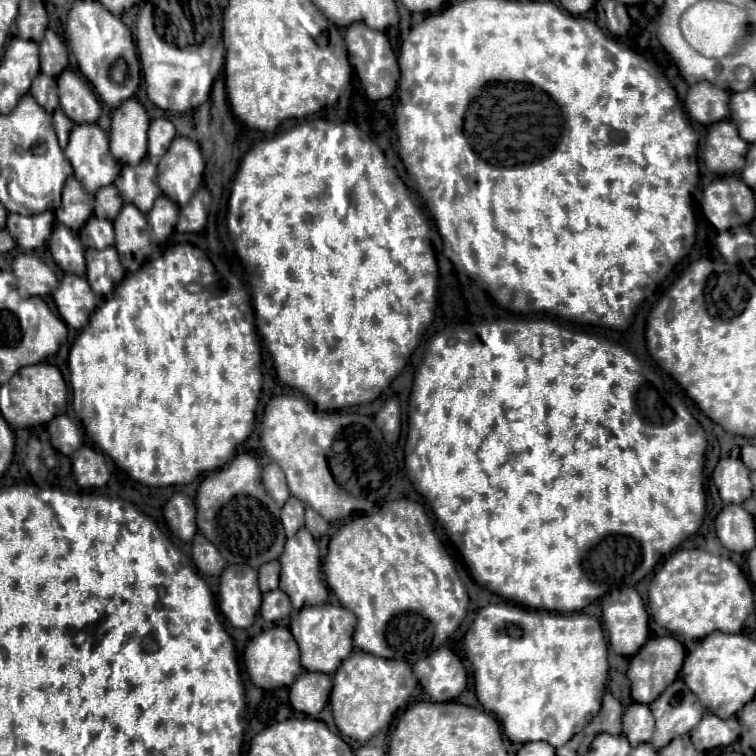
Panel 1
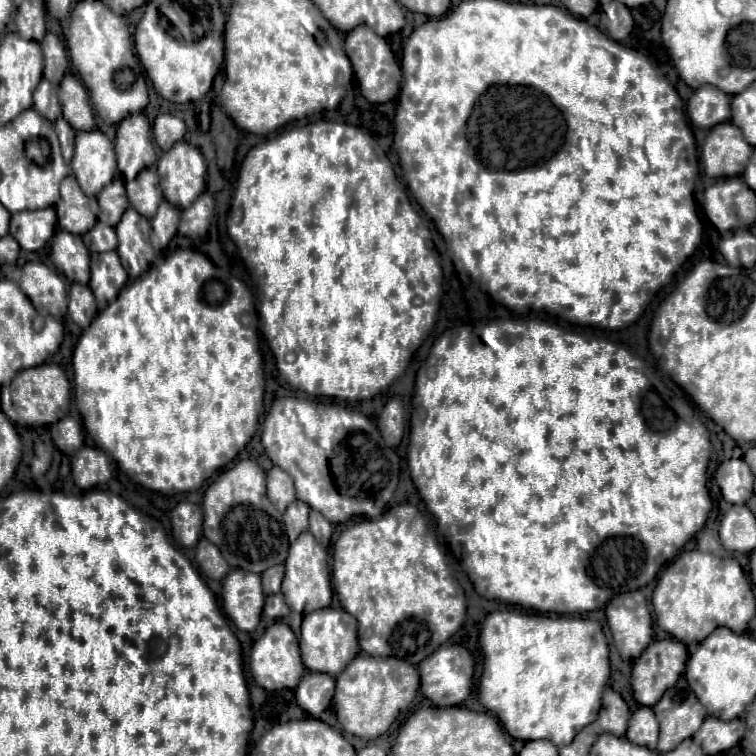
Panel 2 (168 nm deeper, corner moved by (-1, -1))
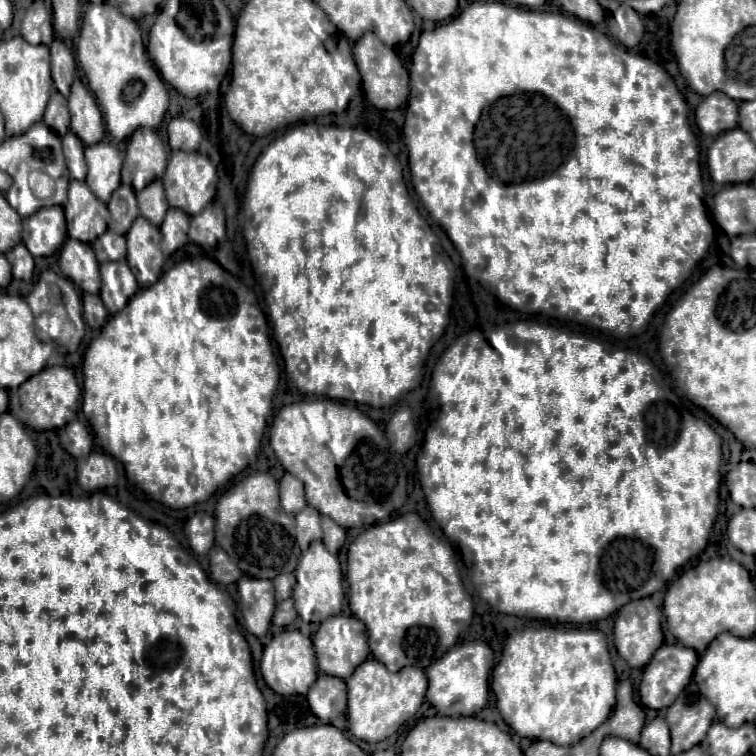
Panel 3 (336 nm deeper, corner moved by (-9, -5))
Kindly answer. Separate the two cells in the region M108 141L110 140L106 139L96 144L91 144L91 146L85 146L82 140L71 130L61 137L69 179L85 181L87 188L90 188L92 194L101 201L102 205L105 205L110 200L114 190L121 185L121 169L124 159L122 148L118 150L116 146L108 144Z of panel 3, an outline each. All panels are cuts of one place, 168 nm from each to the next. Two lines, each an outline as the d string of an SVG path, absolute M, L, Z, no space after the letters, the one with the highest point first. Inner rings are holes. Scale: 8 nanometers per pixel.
M70 130L61 137L61 144L63 144L69 179L85 181L87 164L84 143Z
M108 139L85 146L87 174L85 183L92 194L105 205L114 190L121 185L121 169L124 152L108 144Z

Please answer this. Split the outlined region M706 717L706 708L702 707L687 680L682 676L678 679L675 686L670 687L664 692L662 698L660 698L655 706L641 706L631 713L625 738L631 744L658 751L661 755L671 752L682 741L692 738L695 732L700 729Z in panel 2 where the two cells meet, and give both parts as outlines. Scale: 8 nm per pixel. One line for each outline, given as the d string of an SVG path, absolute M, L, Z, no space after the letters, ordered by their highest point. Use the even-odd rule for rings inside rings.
M684 676L664 692L653 711L659 723L657 751L660 755L692 738L707 717L706 708L702 707Z
M641 706L631 713L625 738L631 744L657 751L659 723L653 707Z

